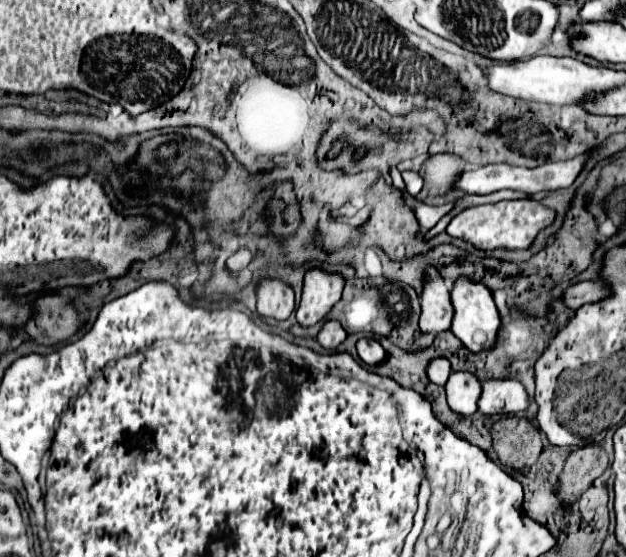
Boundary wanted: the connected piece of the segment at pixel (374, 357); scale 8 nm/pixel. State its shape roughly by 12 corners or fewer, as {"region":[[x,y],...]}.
{"region":[[359,339],[357,353],[367,365],[385,359],[377,339]]}

